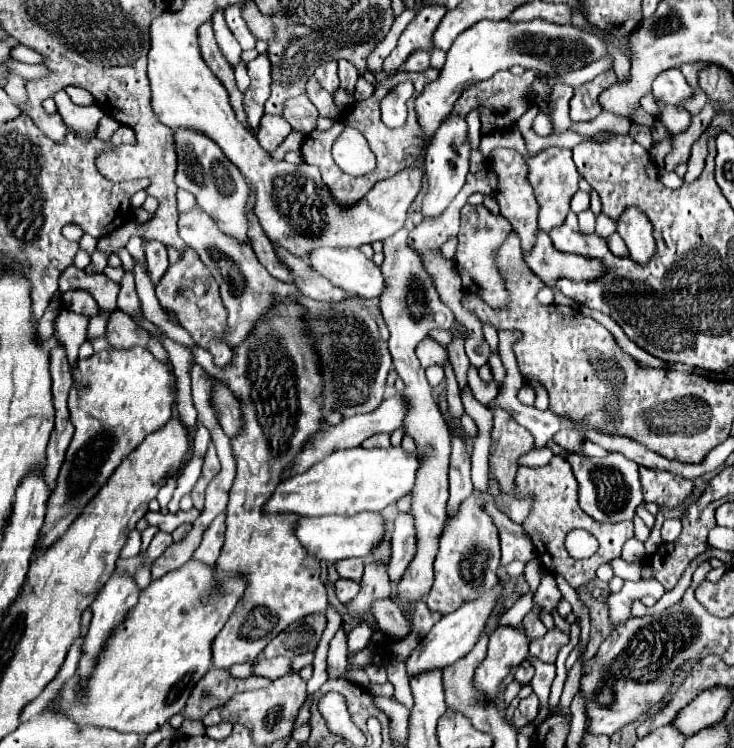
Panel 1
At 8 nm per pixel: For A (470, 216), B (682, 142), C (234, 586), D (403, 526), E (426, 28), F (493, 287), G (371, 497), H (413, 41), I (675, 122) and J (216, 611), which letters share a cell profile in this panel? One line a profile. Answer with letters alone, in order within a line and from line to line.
A F
B
C J
D
E H
G
I

